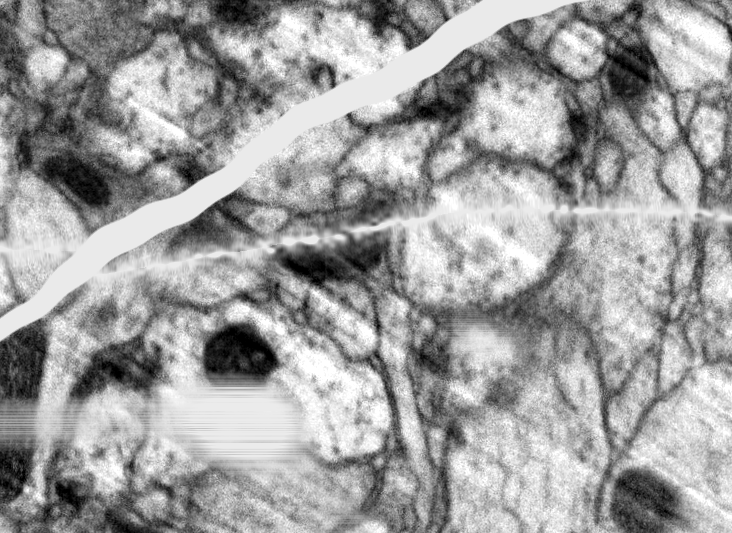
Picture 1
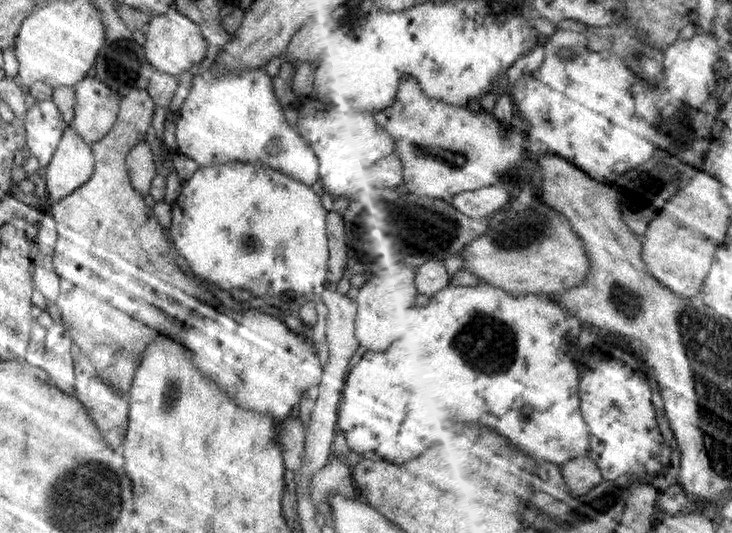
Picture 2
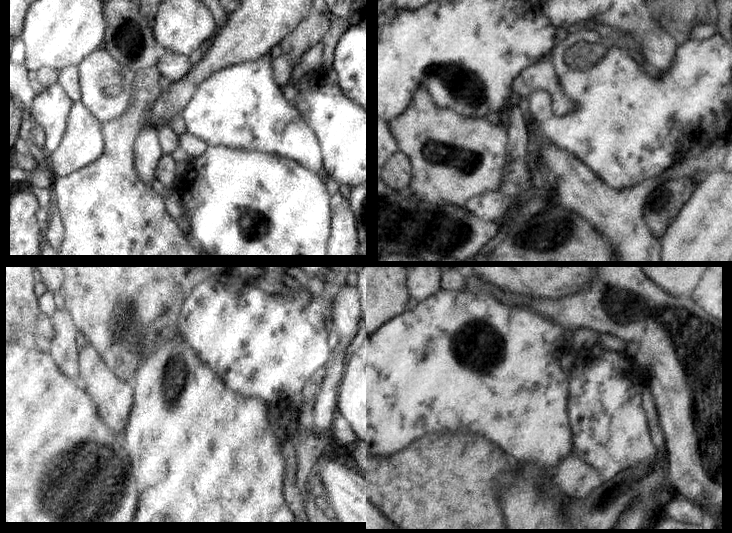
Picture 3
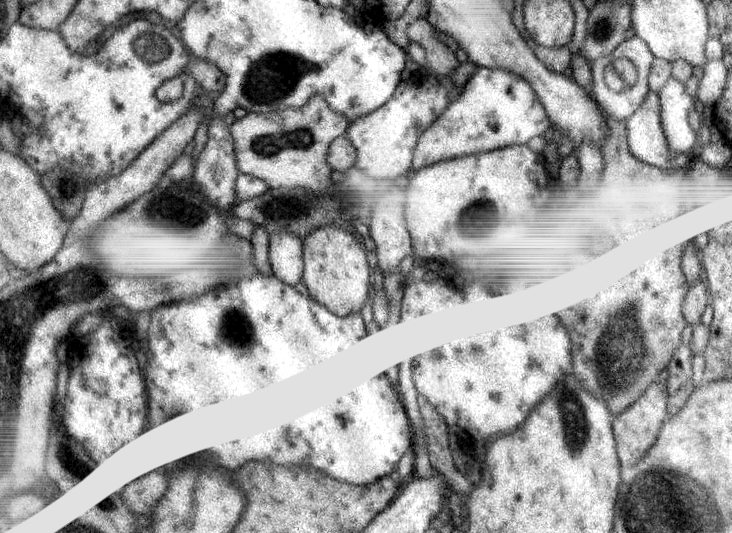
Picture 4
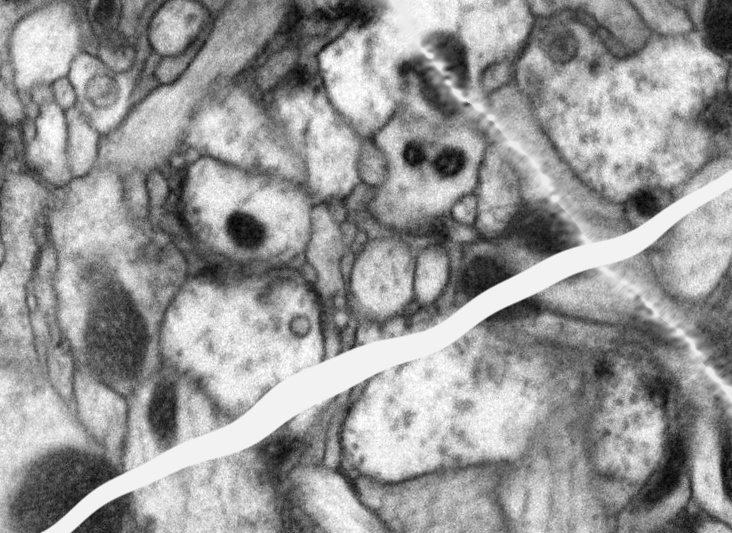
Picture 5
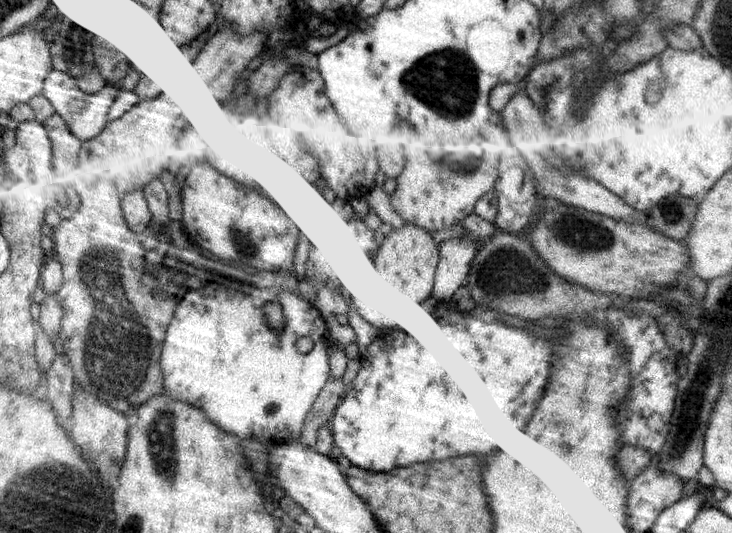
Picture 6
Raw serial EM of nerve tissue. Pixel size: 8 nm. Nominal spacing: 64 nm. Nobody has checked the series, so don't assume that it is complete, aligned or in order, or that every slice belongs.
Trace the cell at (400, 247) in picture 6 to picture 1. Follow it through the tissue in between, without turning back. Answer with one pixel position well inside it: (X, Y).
(342, 310)

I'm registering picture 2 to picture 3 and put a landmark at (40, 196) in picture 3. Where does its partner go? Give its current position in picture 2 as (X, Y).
(33, 216)

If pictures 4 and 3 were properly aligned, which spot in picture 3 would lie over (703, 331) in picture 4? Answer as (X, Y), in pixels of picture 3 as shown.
(42, 304)

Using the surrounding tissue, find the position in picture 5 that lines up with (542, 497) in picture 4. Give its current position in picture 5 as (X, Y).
(208, 492)

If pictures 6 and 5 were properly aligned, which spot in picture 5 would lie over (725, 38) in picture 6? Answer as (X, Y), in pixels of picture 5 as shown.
(718, 28)

